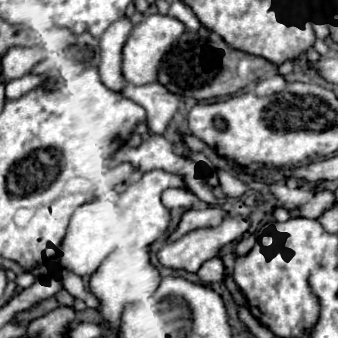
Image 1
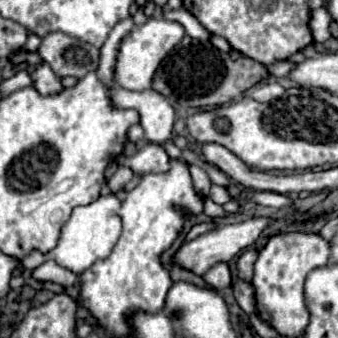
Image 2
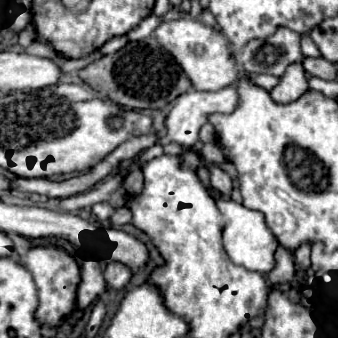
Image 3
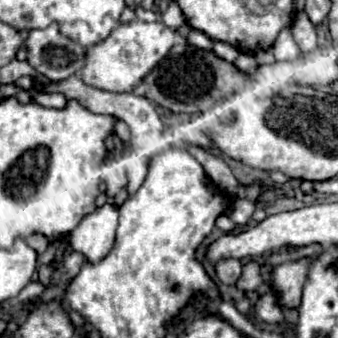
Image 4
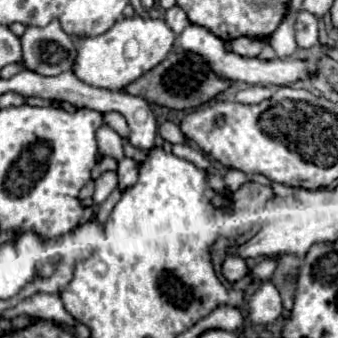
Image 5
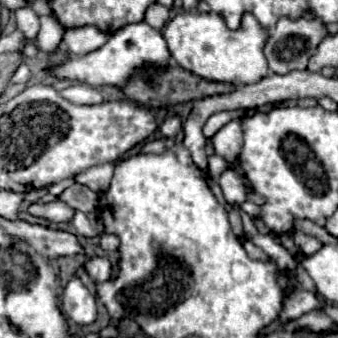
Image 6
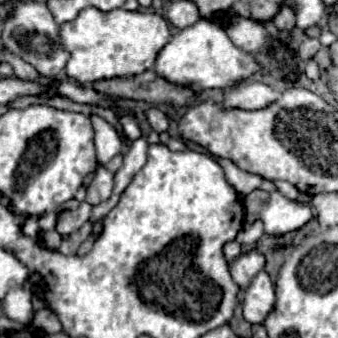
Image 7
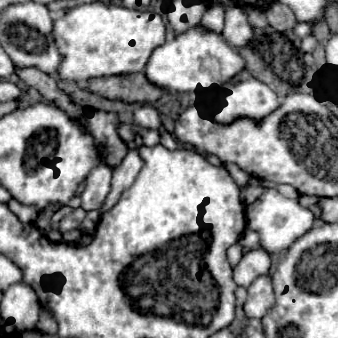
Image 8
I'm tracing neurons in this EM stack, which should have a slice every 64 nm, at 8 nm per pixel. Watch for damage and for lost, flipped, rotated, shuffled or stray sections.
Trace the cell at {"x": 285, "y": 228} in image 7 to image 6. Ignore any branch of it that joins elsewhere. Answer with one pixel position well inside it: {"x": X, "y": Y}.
{"x": 58, "y": 212}

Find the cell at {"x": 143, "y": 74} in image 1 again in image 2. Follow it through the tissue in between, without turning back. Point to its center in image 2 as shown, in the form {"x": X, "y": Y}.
{"x": 140, "y": 53}

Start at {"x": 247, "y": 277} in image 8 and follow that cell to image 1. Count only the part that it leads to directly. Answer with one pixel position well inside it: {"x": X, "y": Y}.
{"x": 213, "y": 272}

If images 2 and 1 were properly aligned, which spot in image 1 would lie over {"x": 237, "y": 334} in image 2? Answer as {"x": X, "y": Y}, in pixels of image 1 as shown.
{"x": 235, "y": 329}

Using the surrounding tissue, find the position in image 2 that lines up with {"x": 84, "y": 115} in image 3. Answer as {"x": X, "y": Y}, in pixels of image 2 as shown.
{"x": 253, "y": 115}

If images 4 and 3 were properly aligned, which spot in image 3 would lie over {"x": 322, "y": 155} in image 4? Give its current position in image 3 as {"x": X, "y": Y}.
{"x": 20, "y": 157}

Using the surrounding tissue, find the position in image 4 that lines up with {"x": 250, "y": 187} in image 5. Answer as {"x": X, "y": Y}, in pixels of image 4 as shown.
{"x": 259, "y": 184}

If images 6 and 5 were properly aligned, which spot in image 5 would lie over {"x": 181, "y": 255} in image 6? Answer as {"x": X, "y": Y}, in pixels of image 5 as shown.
{"x": 160, "y": 253}

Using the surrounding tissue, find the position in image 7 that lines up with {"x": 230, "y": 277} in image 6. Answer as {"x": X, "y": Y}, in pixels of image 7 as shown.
{"x": 107, "y": 277}

